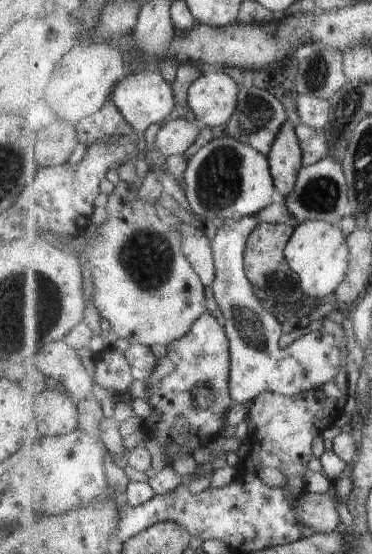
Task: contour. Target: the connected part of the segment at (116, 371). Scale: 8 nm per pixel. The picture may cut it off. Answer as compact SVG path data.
M115 347L107 351L96 366L94 380L113 394L129 393L135 383L135 376L126 353Z

